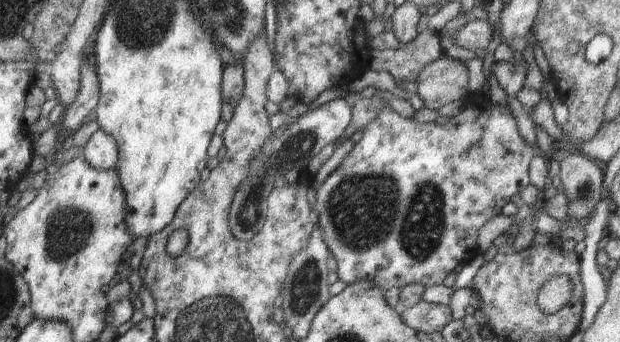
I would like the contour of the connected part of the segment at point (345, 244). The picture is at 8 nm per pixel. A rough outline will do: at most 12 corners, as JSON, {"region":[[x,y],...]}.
{"region":[[390,106],[317,187],[345,285],[443,285],[529,185],[507,107]]}

